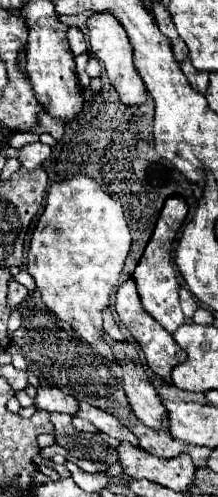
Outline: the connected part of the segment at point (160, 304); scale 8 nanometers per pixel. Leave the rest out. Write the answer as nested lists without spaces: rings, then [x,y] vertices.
[[[168,198],[162,212],[160,212],[160,218],[156,222],[156,228],[154,228],[154,234],[140,258],[140,264],[136,266],[134,270],[134,282],[138,286],[138,296],[142,300],[142,306],[144,310],[156,320],[160,322],[170,334],[174,334],[178,330],[178,326],[184,324],[184,314],[182,314],[182,308],[180,308],[180,302],[178,302],[178,280],[176,280],[176,272],[174,272],[174,266],[172,266],[172,246],[174,246],[174,240],[178,236],[178,230],[182,228],[184,220],[186,220],[186,214],[188,214],[188,208],[186,208],[186,202],[184,198]]]

